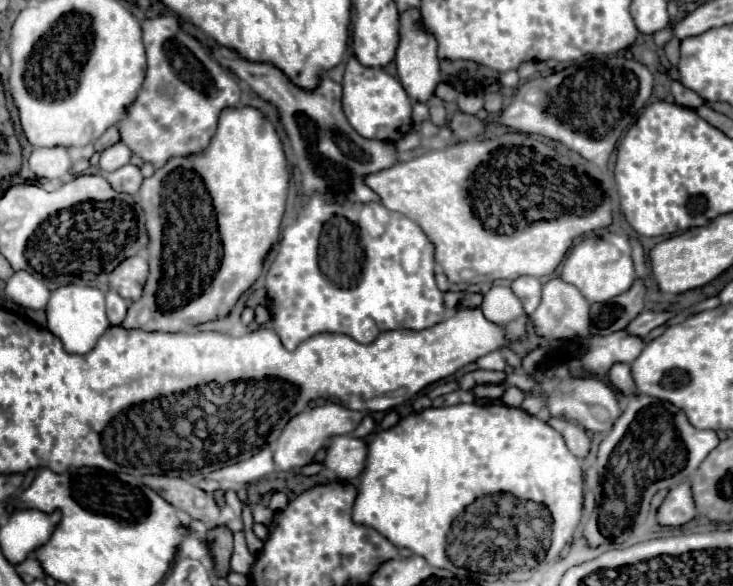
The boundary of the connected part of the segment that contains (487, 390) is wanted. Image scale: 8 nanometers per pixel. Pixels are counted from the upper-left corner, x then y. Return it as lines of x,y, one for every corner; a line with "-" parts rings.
483,384
483,386
473,388
473,390
471,390
471,394
473,394
475,398
491,398
491,400
495,400
495,398
499,398
499,396
503,394
503,390
505,390
505,388
507,388
507,384
501,384
501,386

